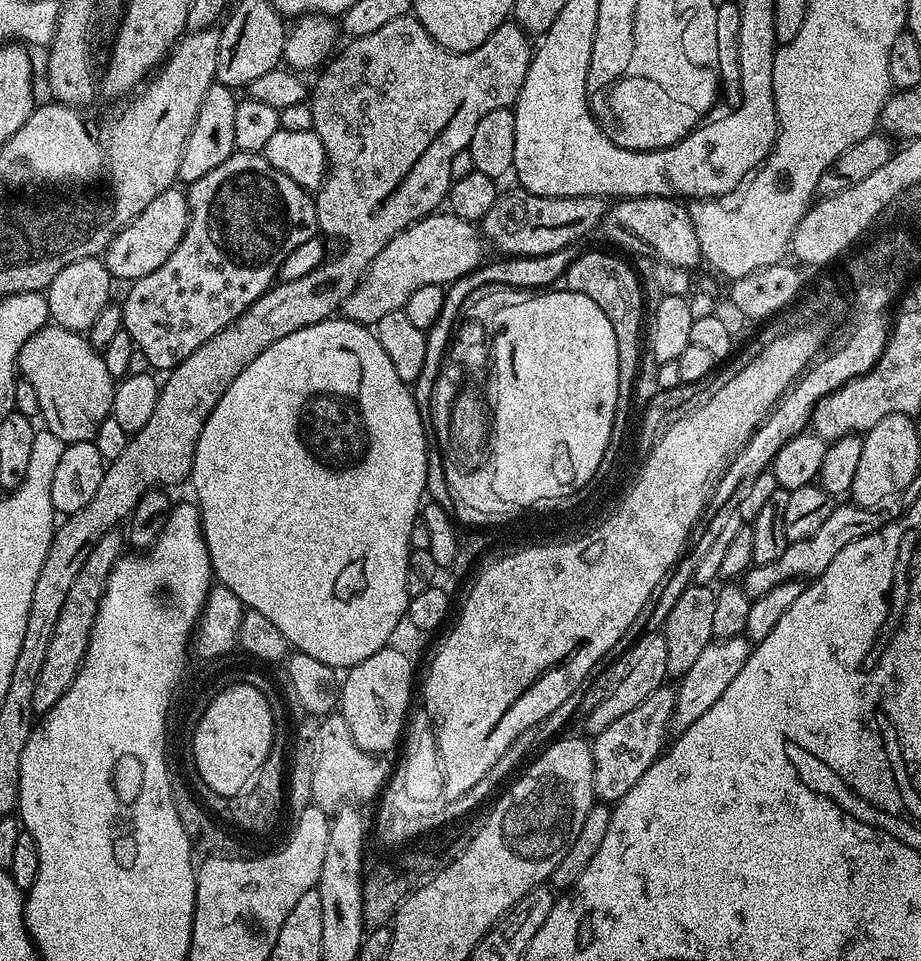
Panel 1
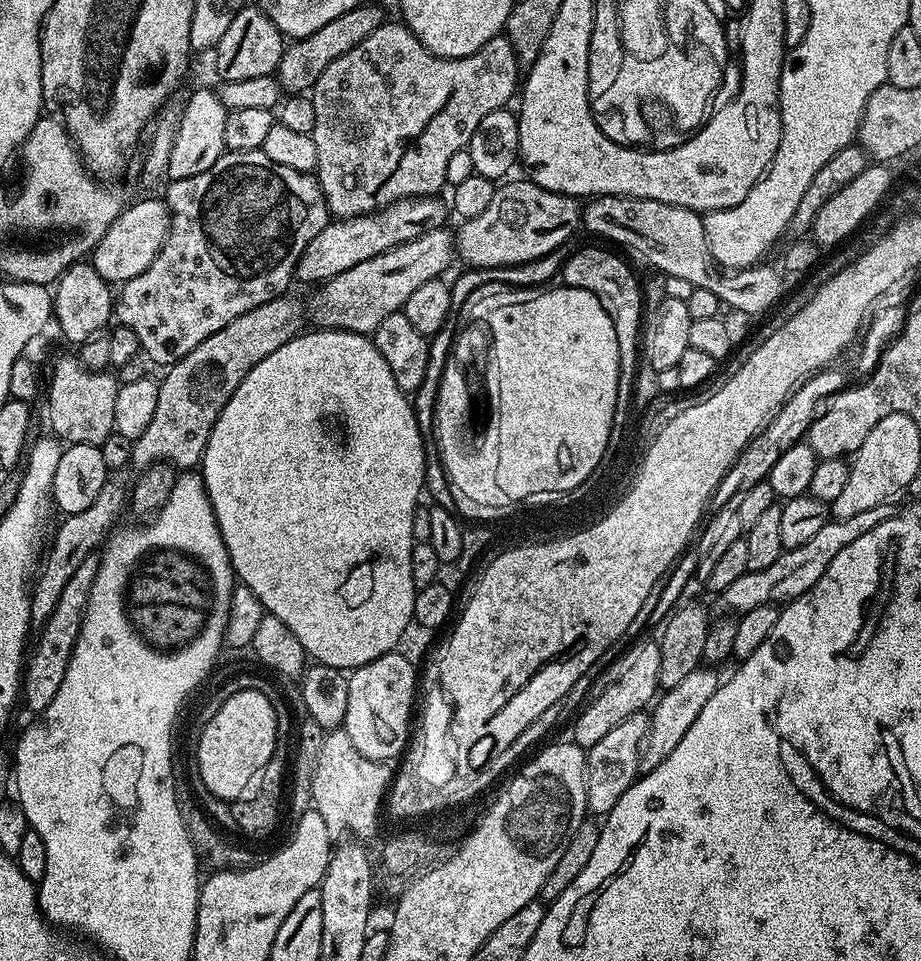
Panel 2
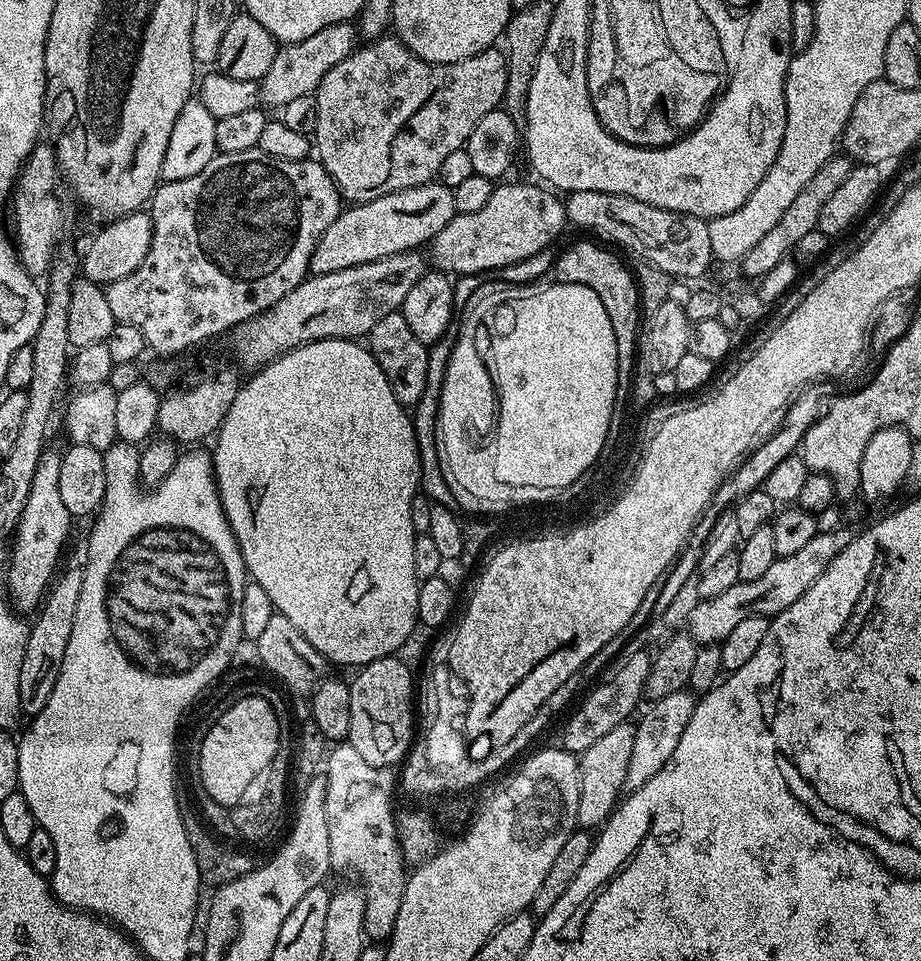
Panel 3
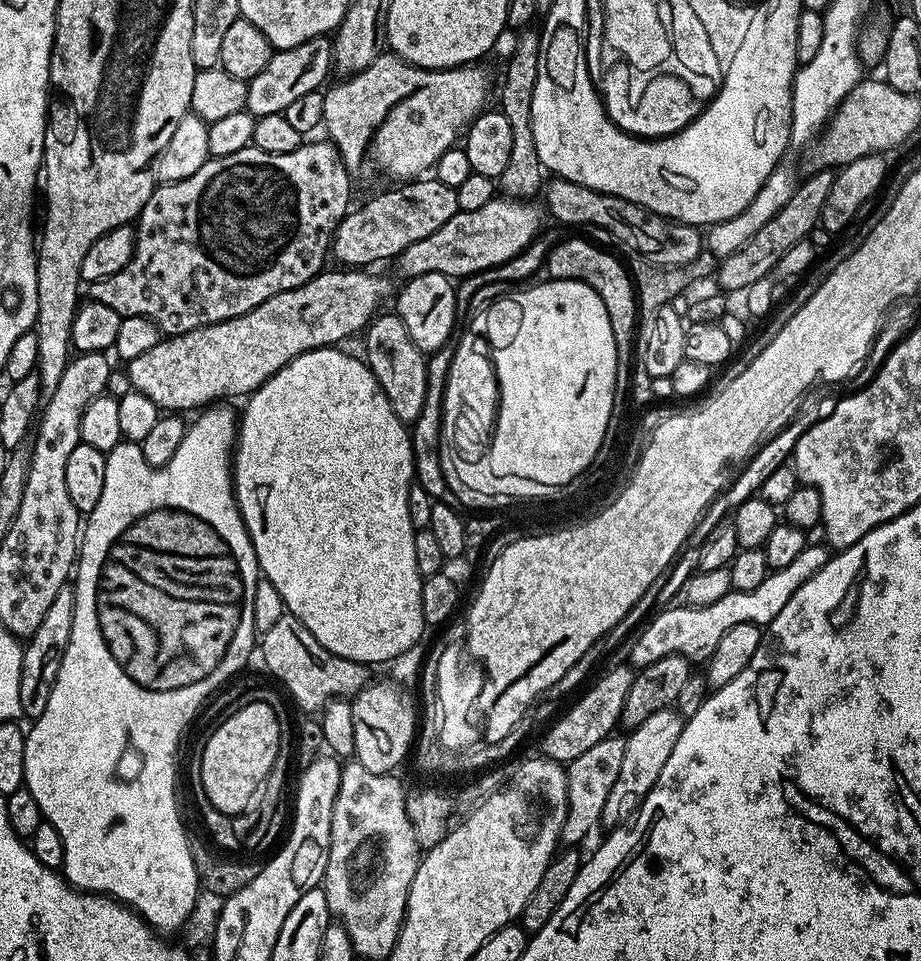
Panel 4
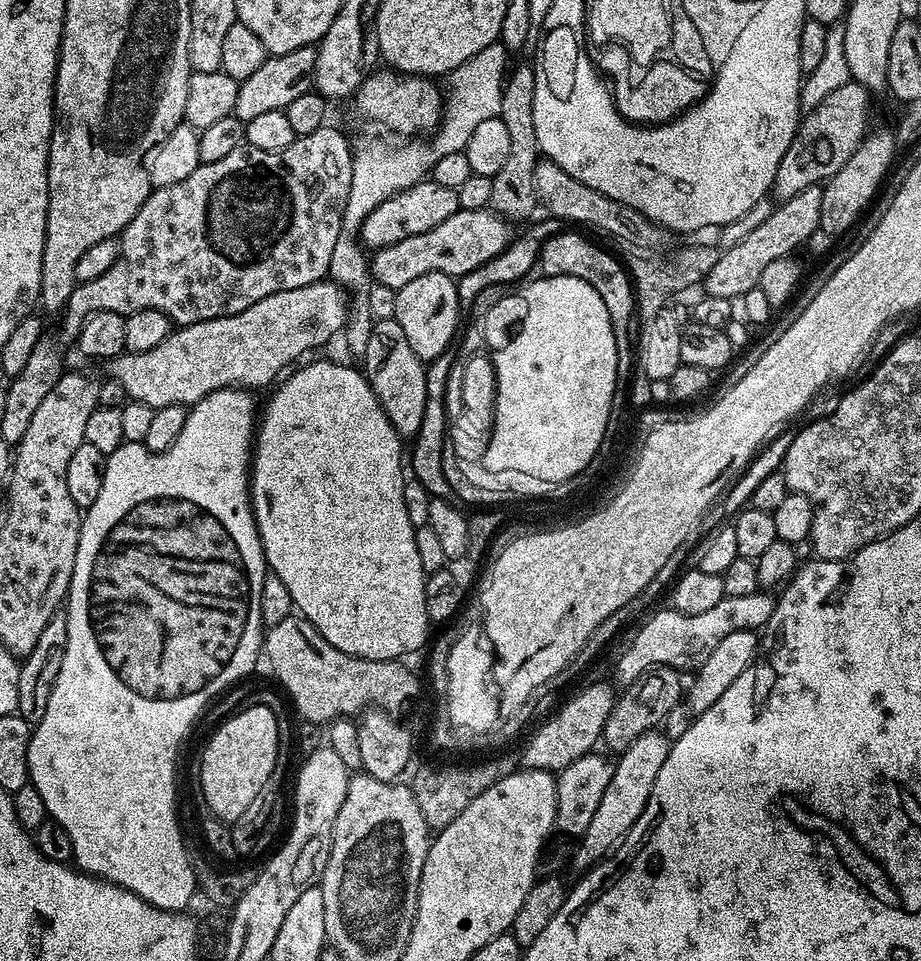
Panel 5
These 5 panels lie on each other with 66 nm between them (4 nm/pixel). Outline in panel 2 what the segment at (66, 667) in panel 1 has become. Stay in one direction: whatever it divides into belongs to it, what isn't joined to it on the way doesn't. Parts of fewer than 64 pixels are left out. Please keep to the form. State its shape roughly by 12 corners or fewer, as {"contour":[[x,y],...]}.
{"contour":[[99,555],[85,558],[39,629],[22,704],[50,706],[78,642]]}

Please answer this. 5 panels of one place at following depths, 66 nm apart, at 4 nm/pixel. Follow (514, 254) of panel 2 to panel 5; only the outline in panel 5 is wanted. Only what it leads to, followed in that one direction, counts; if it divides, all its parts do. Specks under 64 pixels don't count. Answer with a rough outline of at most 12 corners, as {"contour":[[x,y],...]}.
{"contour":[[461,208],[370,256],[377,285],[459,278],[508,248],[509,221]]}

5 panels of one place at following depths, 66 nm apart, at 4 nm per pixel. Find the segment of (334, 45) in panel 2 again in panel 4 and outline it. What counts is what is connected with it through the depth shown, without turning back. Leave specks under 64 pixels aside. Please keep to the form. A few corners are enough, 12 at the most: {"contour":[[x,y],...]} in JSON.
{"contour":[[328,36],[273,51],[244,107],[283,114],[332,69]]}

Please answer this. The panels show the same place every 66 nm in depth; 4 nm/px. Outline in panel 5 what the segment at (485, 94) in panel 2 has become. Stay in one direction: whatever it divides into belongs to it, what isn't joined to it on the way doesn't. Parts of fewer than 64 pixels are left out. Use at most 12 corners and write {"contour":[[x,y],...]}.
{"contour":[[373,71],[354,93],[400,138],[431,133],[442,92],[427,76]]}

